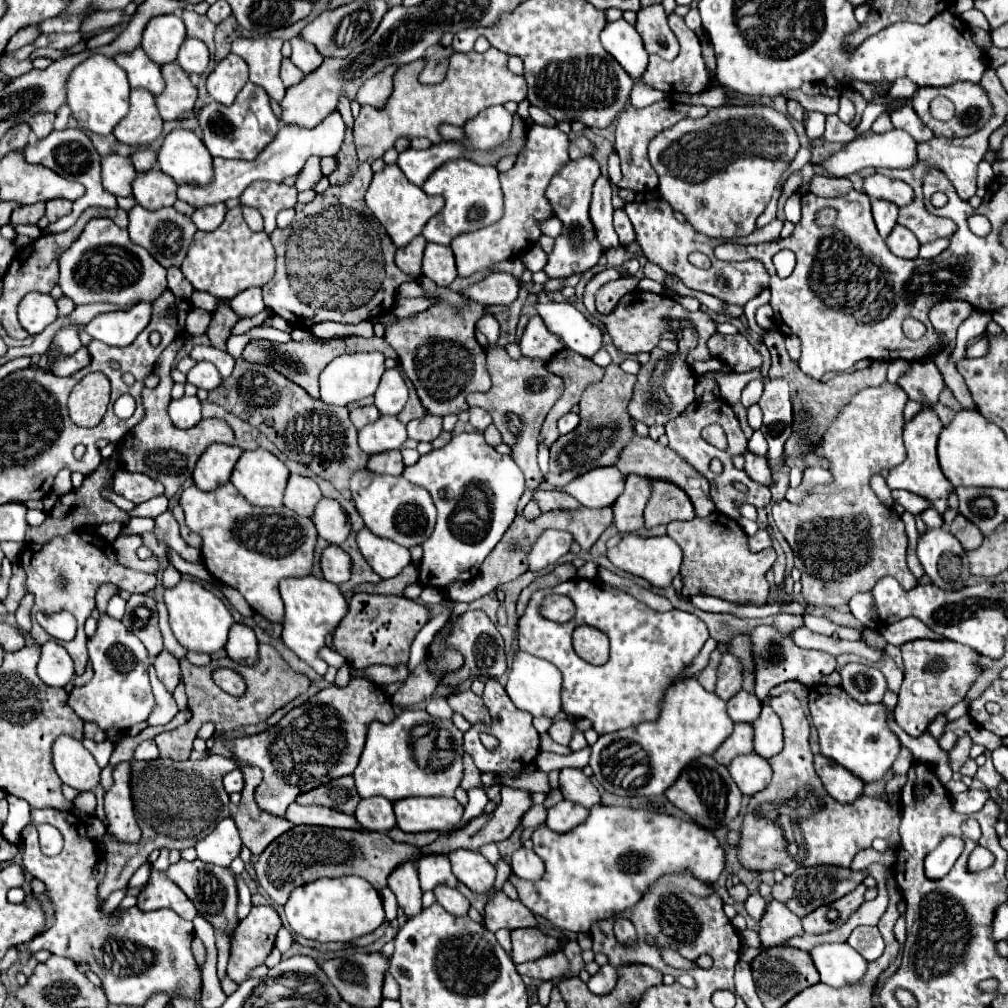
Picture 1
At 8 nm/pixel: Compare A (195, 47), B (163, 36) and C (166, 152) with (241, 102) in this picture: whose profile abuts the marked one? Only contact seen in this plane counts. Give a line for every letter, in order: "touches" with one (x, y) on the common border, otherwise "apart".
A: apart
B: apart
C: touches (205, 146)

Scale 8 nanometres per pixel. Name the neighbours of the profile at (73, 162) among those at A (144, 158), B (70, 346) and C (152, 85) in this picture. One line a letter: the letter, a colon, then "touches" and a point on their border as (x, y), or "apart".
A: apart
B: apart
C: apart

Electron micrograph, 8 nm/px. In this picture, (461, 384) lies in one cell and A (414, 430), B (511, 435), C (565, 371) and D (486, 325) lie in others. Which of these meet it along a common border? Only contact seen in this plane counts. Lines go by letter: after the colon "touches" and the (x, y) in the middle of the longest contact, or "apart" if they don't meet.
A: touches (435, 414)
B: touches (489, 378)
C: apart
D: touches (478, 320)

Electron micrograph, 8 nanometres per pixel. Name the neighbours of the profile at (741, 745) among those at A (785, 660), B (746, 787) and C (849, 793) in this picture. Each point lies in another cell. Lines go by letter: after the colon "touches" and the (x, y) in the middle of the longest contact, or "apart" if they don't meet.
A: apart
B: touches (739, 755)
C: apart

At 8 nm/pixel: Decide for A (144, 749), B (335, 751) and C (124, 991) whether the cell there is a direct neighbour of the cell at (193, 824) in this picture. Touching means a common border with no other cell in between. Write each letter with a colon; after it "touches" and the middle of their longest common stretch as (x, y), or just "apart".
A: touches (146, 760)
B: touches (235, 760)
C: touches (96, 894)

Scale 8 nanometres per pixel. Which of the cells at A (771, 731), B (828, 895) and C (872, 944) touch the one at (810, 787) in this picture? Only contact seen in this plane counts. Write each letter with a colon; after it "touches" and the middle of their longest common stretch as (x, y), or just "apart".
A: touches (782, 731)
B: touches (818, 866)
C: apart

